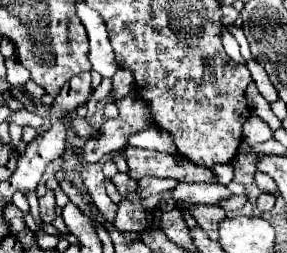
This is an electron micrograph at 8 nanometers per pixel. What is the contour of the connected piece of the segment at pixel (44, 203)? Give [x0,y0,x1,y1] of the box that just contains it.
[40,191,56,223]

